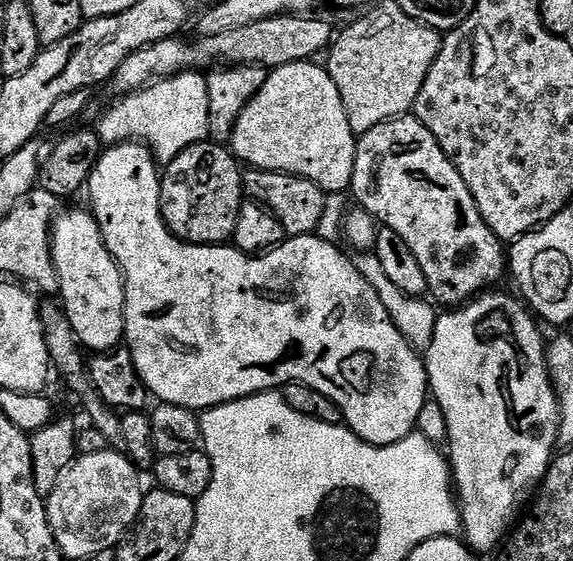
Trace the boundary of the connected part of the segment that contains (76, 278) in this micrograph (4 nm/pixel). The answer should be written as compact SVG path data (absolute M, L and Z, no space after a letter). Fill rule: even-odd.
M89 209L59 213L50 232L50 251L60 280L60 305L78 341L87 351L94 350L90 352L109 352L121 347L126 336L126 282L118 262L104 244L93 213Z

